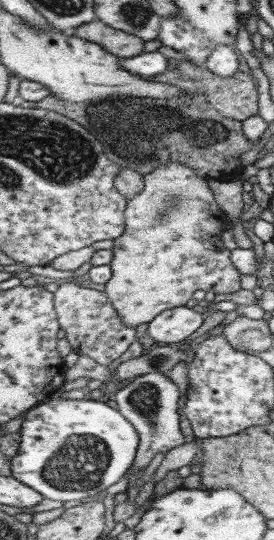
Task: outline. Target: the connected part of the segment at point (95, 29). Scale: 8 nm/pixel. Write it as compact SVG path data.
M98 20L86 22L80 27L76 26L71 32L82 39L102 45L104 49L108 49L108 52L118 55L119 58L130 58L139 55L144 50L144 39L113 29L105 22Z

